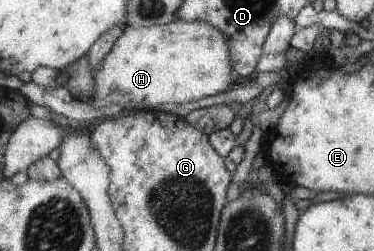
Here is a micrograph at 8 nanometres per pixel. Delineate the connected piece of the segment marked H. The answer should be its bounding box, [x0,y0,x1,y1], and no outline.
[92,19,233,109]

